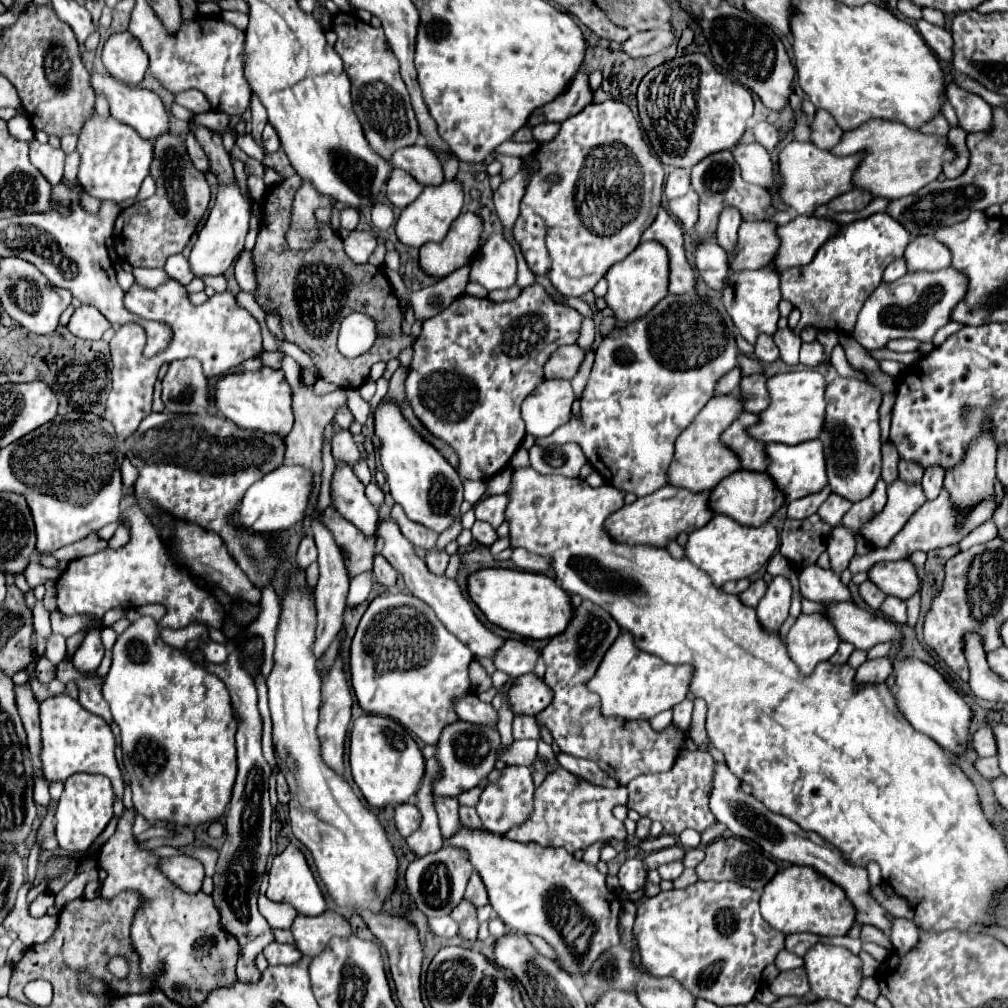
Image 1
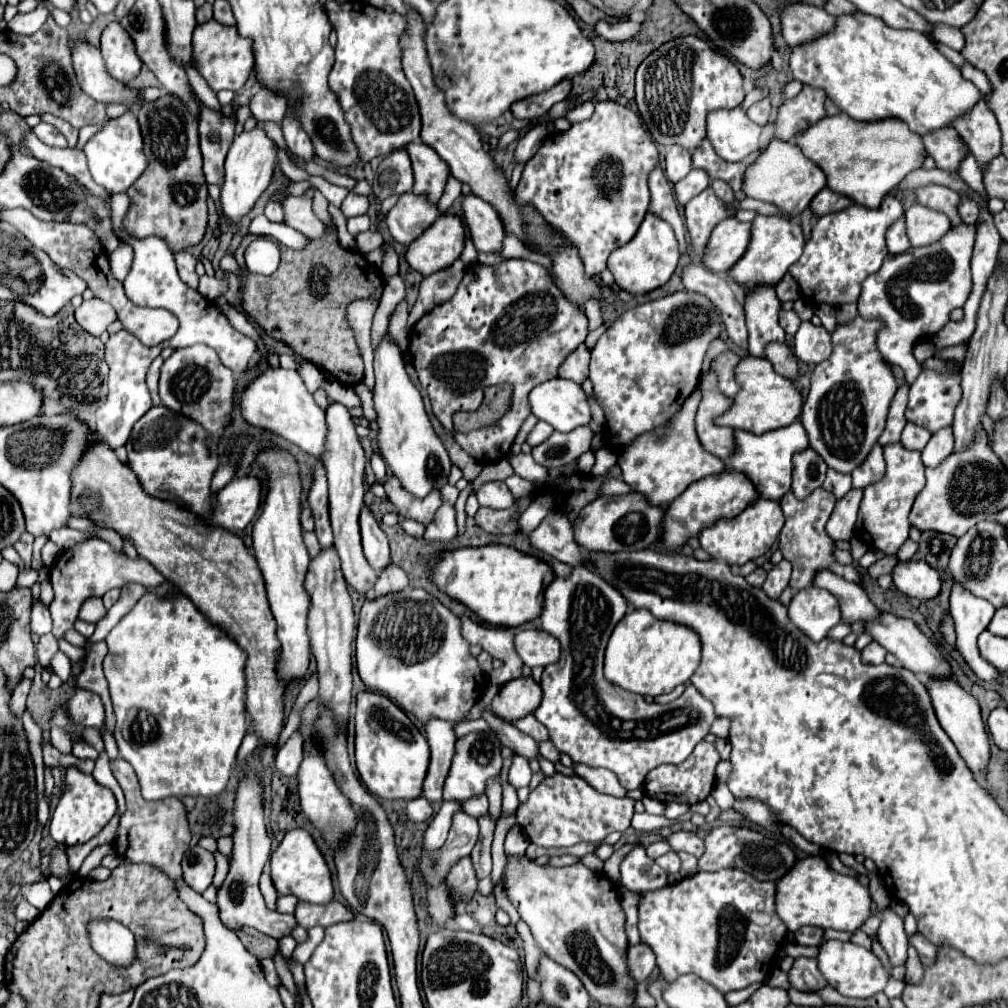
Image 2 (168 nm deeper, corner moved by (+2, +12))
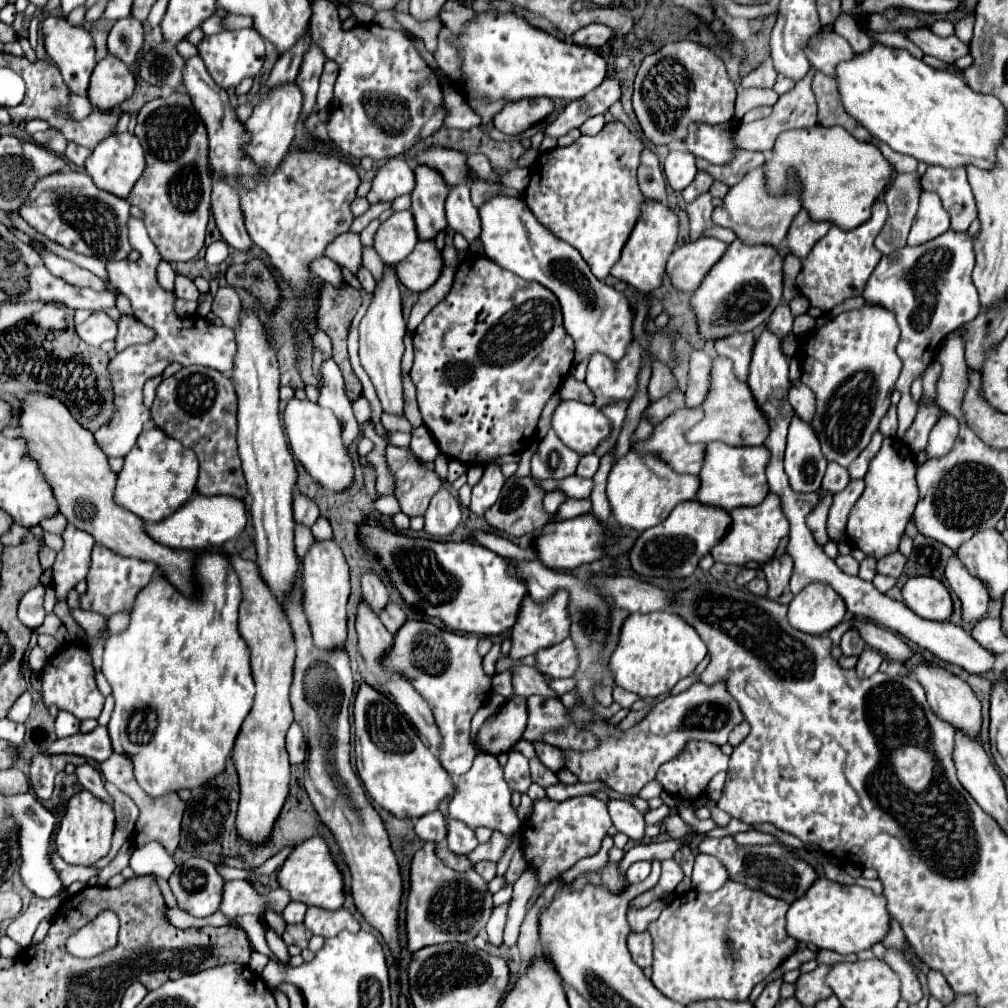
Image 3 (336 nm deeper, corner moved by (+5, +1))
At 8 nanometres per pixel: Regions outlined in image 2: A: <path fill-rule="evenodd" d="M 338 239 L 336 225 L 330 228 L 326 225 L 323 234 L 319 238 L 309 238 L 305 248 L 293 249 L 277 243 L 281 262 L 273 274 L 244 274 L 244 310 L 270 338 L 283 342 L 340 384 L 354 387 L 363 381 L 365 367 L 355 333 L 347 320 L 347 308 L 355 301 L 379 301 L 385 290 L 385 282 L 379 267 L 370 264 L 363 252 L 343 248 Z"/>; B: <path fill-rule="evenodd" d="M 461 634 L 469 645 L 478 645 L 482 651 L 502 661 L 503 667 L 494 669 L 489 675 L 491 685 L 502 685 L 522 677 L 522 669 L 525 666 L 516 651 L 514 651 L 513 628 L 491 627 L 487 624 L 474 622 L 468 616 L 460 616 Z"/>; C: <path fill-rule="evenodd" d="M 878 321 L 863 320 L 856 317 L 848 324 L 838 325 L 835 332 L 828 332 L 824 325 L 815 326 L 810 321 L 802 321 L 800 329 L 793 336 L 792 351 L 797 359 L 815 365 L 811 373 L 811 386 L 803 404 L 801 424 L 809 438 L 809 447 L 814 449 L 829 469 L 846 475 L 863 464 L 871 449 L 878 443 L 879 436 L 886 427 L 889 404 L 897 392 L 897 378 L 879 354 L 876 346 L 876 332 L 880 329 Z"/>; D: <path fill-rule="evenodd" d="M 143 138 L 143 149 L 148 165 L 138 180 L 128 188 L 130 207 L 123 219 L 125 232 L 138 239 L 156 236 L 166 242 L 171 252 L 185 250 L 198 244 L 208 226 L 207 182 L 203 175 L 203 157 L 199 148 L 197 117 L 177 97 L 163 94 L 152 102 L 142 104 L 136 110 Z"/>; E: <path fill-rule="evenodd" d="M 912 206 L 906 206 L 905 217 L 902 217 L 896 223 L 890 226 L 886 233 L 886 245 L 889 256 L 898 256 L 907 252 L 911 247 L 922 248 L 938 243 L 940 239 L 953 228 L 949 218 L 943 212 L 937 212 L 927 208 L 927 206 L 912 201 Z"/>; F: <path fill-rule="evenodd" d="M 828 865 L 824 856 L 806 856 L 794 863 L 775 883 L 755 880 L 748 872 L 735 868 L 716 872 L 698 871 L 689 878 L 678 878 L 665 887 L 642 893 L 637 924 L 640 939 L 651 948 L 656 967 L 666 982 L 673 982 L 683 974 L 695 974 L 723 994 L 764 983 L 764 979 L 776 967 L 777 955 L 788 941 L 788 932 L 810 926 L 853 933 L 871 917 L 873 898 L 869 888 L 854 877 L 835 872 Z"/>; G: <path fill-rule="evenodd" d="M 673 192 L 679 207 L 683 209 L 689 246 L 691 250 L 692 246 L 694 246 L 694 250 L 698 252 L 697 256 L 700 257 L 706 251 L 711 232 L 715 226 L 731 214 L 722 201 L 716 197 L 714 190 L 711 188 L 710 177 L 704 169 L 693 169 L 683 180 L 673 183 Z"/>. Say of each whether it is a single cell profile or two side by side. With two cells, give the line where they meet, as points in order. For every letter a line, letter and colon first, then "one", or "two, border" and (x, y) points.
A: one
B: one
C: two, border (831, 333), (829, 335), (832, 344), (830, 355), (815, 365)
D: one
E: two, border (905, 217), (904, 231), (911, 246)
F: two, border (775, 883), (775, 912), (789, 931)
G: two, border (710, 187), (708, 186), (700, 191), (682, 208)

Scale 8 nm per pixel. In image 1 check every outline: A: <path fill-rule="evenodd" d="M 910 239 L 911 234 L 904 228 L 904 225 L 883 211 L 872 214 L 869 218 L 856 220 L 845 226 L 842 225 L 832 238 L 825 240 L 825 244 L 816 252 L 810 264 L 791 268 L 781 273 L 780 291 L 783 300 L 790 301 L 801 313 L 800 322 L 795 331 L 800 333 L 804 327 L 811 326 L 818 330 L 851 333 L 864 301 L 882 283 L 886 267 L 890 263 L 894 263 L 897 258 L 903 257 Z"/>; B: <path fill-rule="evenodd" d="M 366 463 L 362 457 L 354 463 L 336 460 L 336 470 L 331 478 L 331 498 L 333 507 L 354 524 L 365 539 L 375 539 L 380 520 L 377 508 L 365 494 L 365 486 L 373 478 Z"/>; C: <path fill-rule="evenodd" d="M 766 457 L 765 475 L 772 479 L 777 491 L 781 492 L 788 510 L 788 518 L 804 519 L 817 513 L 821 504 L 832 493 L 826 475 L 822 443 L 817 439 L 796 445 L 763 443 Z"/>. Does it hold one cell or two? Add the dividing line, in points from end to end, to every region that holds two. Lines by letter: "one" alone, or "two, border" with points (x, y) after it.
A: one
B: two, border (347, 463), (349, 470), (364, 486)
C: two, border (827, 485), (825, 484), (818, 491), (808, 493), (786, 504)

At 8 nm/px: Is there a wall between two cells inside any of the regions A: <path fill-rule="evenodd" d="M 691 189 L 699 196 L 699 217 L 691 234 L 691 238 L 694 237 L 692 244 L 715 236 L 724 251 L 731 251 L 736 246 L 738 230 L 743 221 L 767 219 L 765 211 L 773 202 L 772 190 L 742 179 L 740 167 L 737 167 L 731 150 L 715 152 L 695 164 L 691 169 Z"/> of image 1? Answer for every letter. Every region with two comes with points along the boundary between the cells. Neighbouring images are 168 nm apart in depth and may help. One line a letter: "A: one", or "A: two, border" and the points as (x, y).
A: two, border (743, 220), (740, 212), (735, 207), (727, 205), (716, 216), (714, 235)

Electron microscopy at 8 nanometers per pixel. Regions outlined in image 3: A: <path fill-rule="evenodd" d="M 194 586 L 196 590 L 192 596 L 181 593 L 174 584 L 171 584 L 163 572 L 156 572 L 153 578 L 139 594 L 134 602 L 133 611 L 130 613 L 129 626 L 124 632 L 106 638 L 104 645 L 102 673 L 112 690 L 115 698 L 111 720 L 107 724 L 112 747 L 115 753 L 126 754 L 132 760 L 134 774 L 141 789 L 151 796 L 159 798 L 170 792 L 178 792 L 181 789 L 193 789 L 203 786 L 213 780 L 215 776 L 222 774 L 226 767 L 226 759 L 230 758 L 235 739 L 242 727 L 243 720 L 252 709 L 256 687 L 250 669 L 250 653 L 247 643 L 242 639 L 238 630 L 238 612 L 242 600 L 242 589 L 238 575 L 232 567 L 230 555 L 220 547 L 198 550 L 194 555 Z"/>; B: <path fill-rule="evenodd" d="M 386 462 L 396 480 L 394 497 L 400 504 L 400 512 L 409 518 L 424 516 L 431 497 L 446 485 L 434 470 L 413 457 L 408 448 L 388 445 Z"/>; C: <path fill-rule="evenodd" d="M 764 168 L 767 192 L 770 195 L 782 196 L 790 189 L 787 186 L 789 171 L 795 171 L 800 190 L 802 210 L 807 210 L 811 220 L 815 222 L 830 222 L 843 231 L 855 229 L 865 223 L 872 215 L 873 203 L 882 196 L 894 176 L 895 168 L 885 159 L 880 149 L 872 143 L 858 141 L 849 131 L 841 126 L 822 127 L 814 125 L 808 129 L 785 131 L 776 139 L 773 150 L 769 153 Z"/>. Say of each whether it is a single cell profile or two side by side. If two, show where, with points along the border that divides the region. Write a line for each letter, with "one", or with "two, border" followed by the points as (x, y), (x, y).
A: one
B: one
C: one

